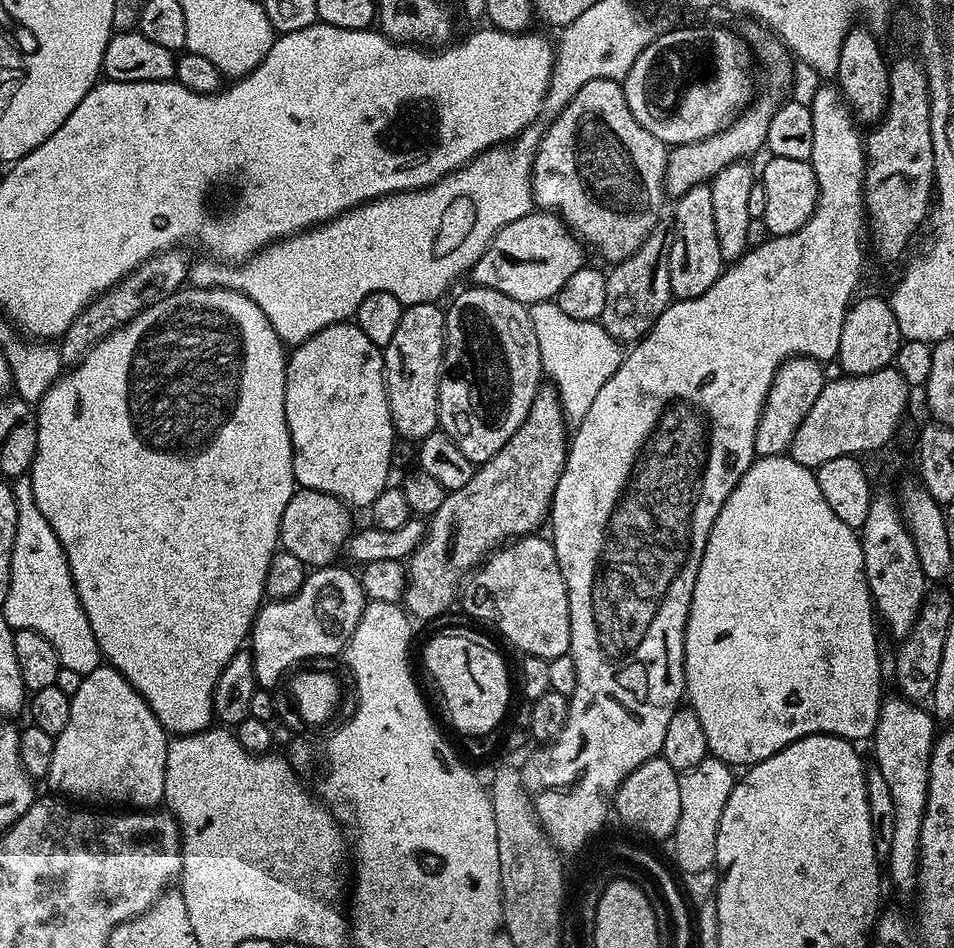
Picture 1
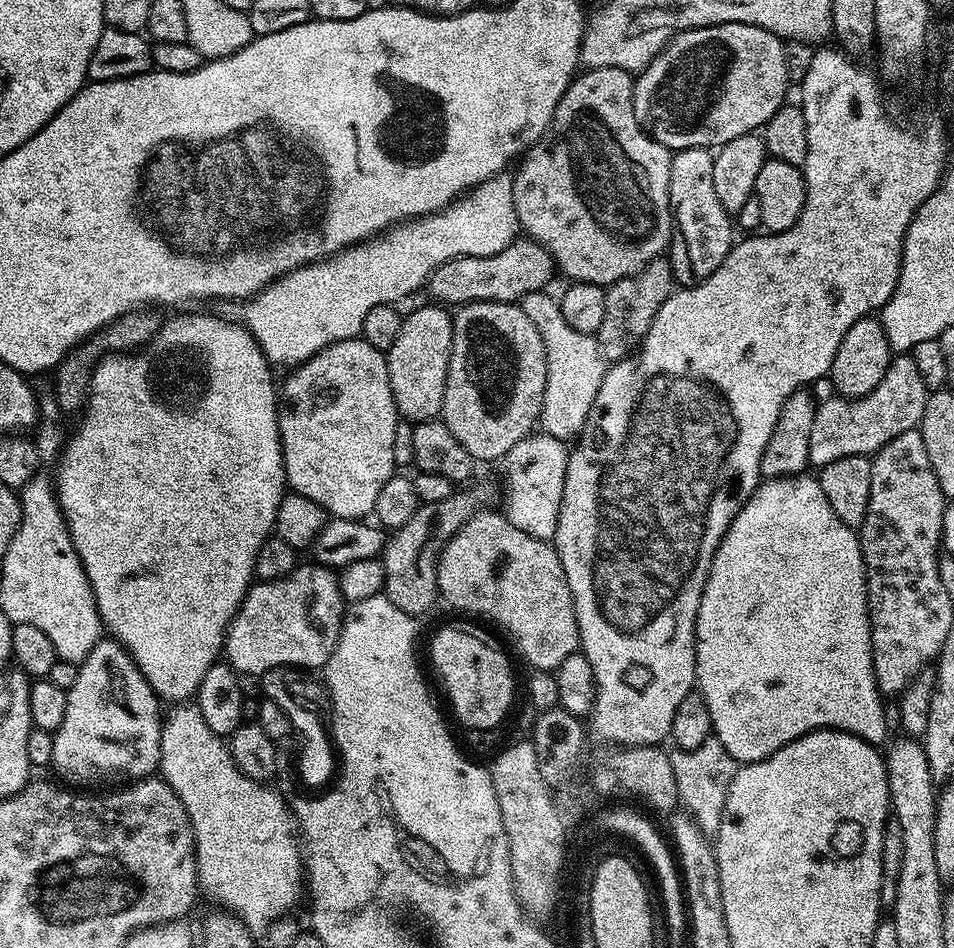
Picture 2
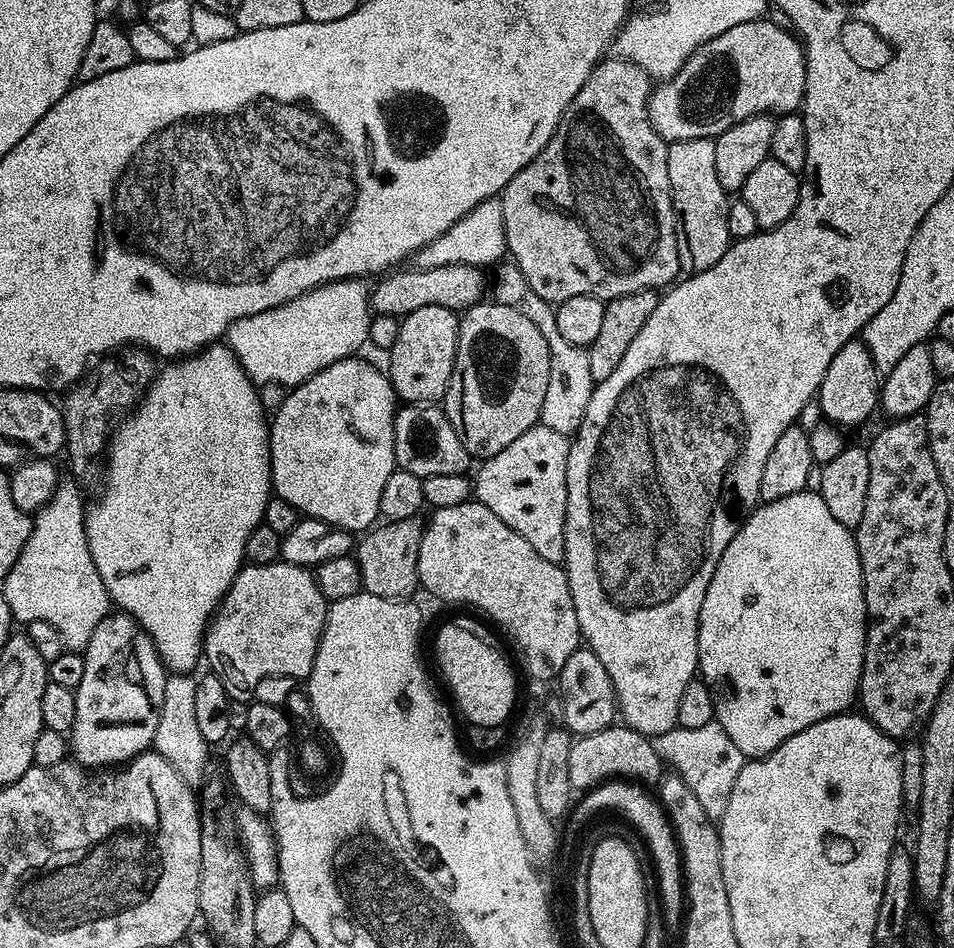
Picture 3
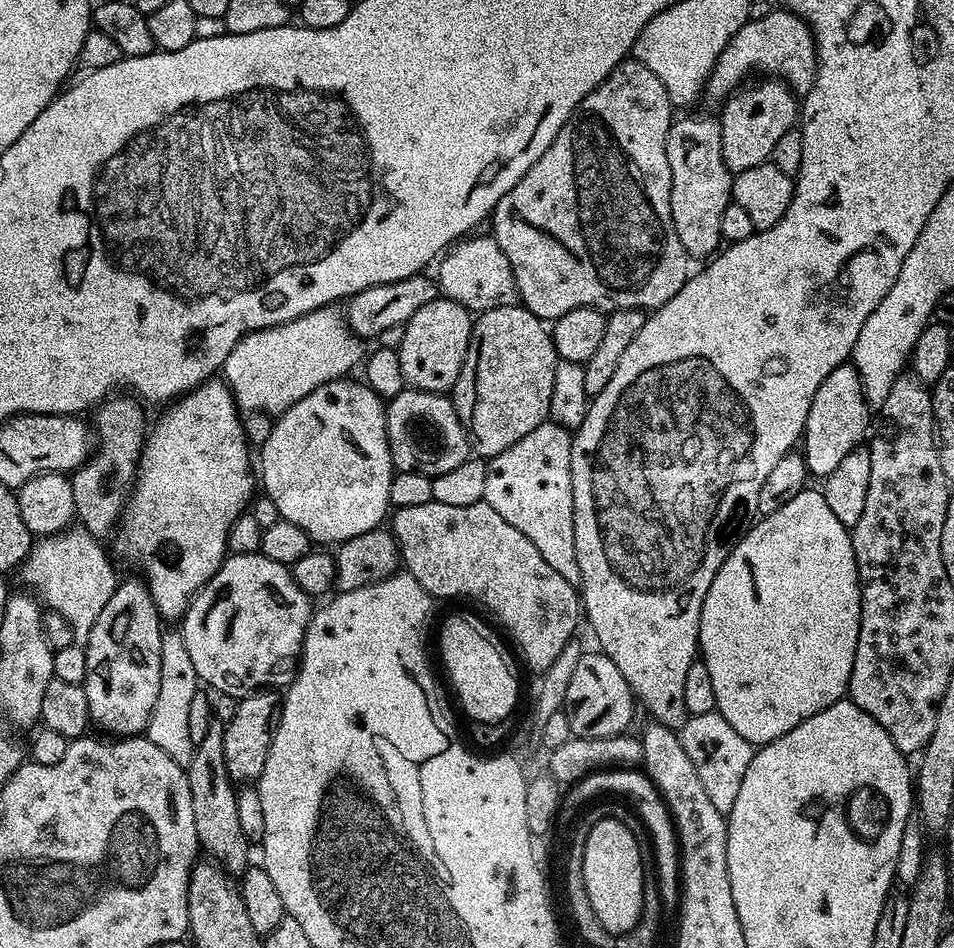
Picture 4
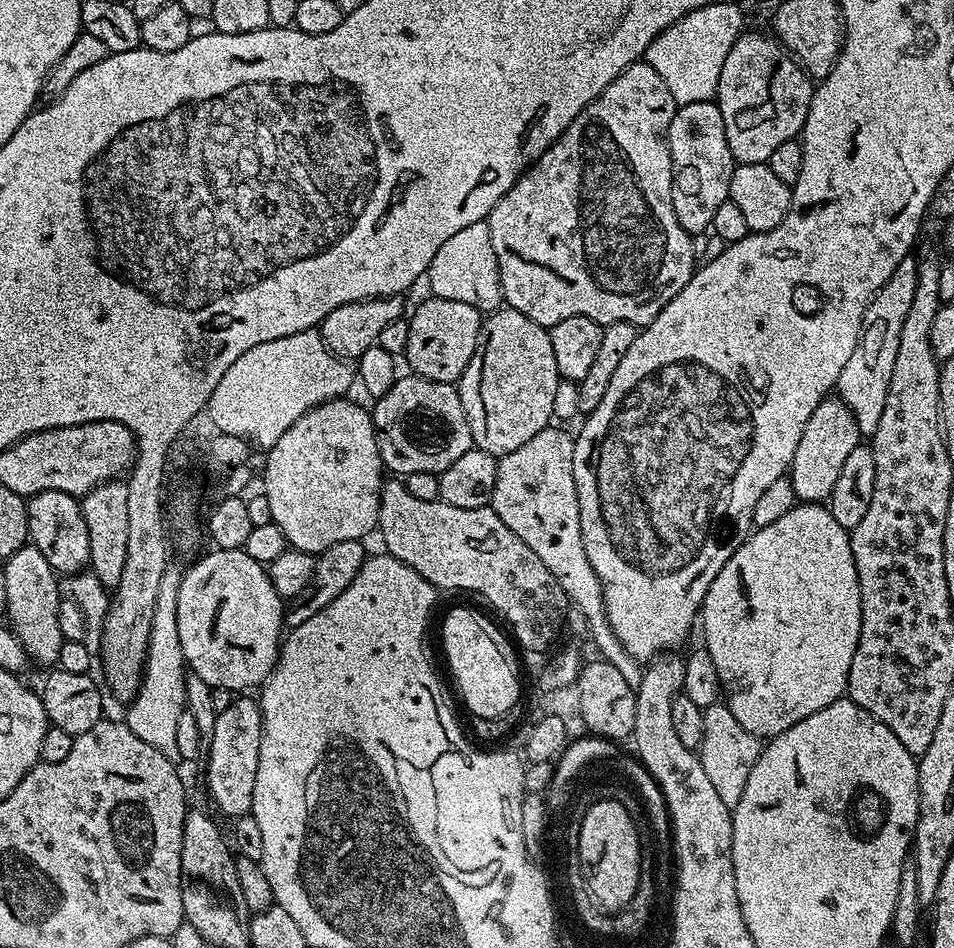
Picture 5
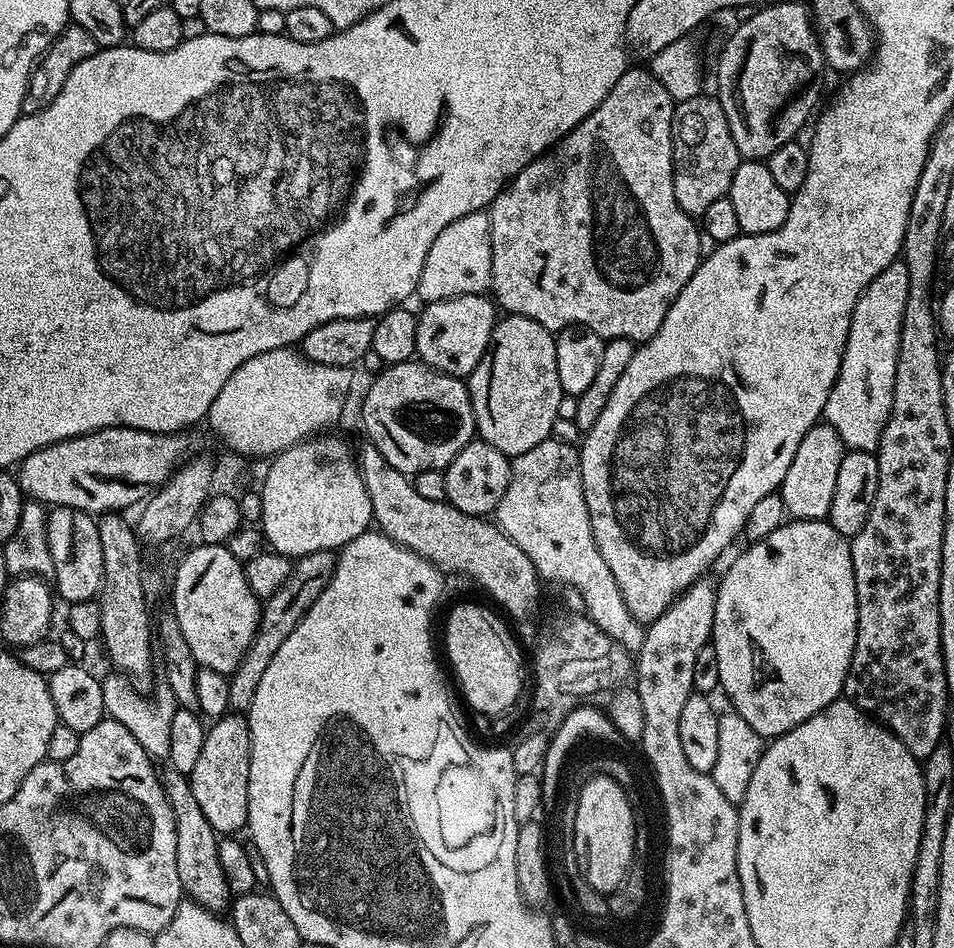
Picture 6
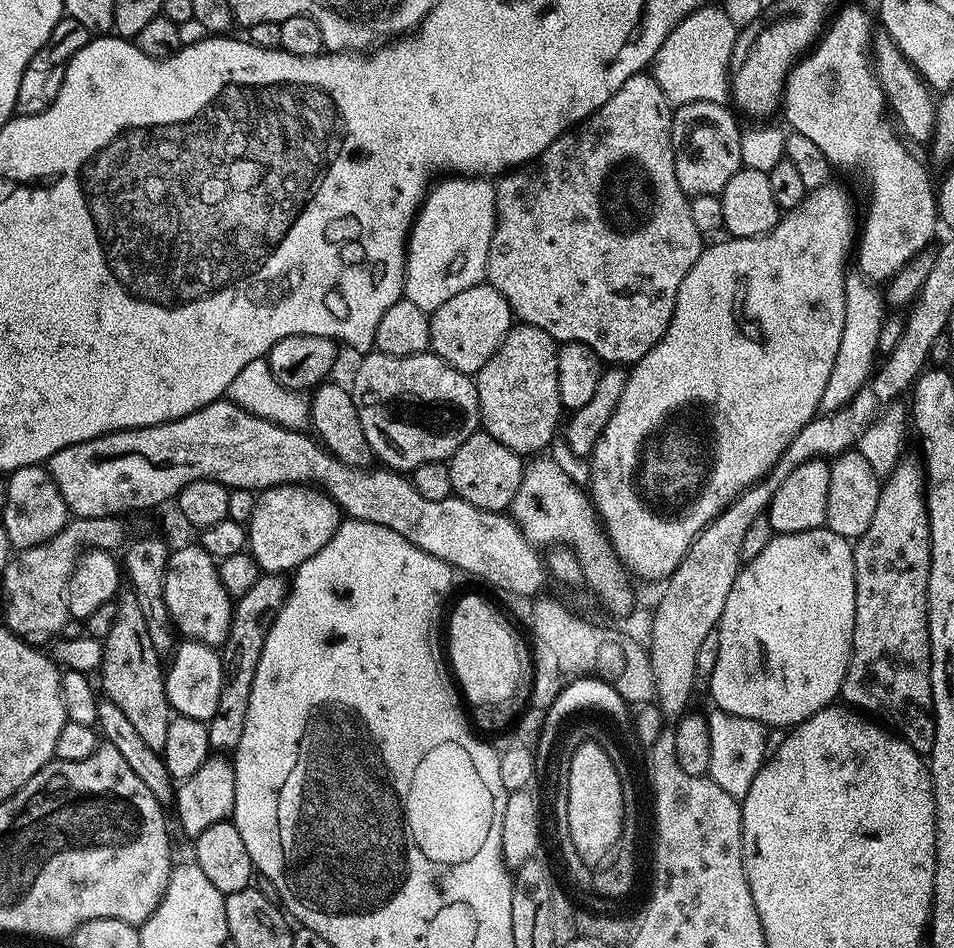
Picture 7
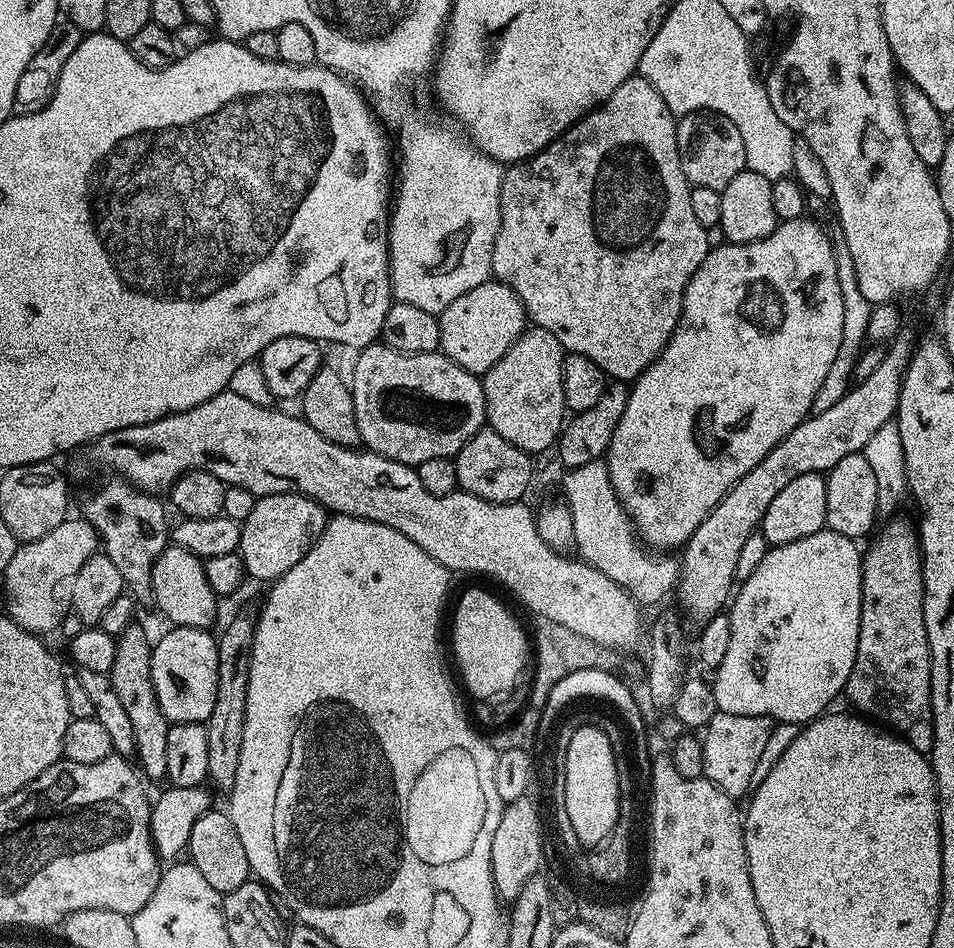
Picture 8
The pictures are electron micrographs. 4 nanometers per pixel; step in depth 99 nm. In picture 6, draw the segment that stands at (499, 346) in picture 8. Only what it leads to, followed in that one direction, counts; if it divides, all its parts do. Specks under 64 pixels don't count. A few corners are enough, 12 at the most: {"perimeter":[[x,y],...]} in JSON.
{"perimeter":[[487,295],[419,309],[416,356],[467,378],[498,319]]}

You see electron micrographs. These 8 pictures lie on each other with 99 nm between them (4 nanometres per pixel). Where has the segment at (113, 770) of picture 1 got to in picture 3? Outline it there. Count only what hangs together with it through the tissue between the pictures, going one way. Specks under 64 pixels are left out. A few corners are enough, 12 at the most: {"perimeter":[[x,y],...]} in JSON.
{"perimeter":[[98,622],[82,655],[75,763],[156,743],[168,681],[147,630]]}

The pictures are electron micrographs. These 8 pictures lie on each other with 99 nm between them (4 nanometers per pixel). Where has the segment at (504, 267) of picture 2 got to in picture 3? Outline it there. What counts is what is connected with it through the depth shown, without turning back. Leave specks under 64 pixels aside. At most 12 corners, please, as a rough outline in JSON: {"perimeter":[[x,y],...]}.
{"perimeter":[[475,264],[395,271],[370,292],[377,316],[467,310],[486,296]]}

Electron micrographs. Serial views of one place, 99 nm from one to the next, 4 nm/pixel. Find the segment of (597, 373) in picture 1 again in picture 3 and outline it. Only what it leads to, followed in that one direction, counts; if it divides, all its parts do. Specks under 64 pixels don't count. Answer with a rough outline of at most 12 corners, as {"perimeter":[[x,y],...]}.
{"perimeter":[[515,262],[490,284],[495,303],[526,314],[552,355],[540,423],[579,432],[594,387],[588,350],[562,338],[555,307]]}

